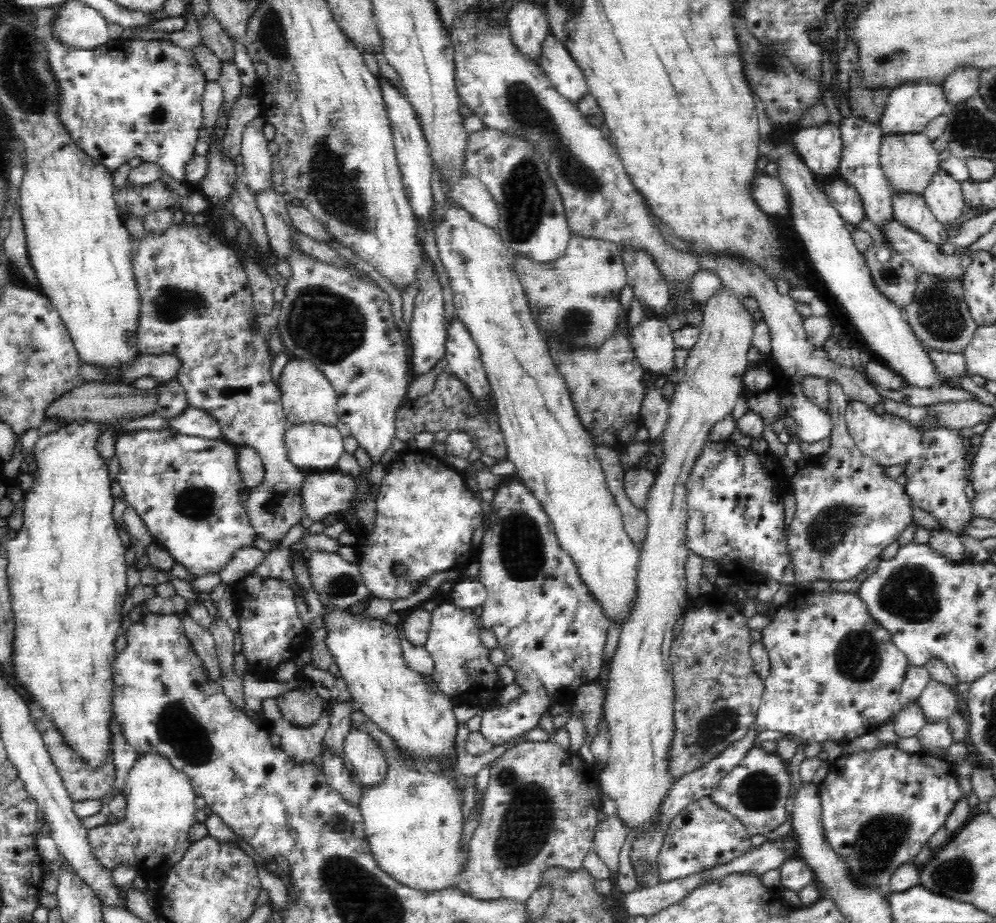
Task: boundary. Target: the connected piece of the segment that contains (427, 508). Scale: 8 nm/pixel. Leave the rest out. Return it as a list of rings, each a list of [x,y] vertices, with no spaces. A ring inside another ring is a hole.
[[[411,449],[400,454],[395,464],[391,468],[388,468],[386,476],[384,476],[382,487],[380,488],[380,495],[375,501],[377,503],[378,512],[376,525],[378,526],[374,528],[374,532],[370,532],[370,534],[368,534],[367,531],[363,537],[358,537],[358,543],[355,545],[356,551],[359,554],[359,569],[361,575],[363,576],[364,582],[366,583],[366,587],[368,587],[368,591],[370,591],[372,594],[372,598],[378,597],[393,601],[407,598],[423,584],[422,580],[426,580],[426,577],[430,576],[431,574],[449,571],[450,569],[458,569],[462,571],[470,563],[470,554],[472,554],[472,550],[476,548],[472,544],[472,536],[474,531],[481,526],[482,522],[484,522],[484,513],[480,507],[480,502],[474,498],[474,492],[472,492],[472,490],[470,490],[467,486],[466,480],[464,480],[462,473],[451,468],[443,471],[433,471],[428,470],[428,468],[434,468],[434,466],[432,466],[432,463],[430,463],[429,460],[424,458],[423,452]],[[394,562],[399,562],[400,564],[407,566],[407,577],[391,576],[390,568],[392,568],[392,564],[394,564]]]

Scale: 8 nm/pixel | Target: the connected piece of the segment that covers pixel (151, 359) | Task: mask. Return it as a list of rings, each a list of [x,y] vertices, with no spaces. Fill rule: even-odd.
[[[140,354],[131,362],[131,365],[123,368],[121,378],[130,385],[136,381],[136,378],[152,374],[156,380],[163,383],[177,378],[179,365],[179,358],[171,354],[158,356]]]

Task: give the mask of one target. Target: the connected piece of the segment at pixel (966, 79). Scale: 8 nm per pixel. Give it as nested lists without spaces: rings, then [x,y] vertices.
[[[958,68],[958,72],[946,78],[942,84],[942,90],[945,91],[946,102],[949,110],[954,110],[960,104],[966,104],[969,98],[972,98],[979,91],[980,70],[974,68]]]

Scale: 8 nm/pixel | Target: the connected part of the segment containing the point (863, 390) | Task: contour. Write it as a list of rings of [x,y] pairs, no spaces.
[[[702,256],[699,260],[700,268],[715,272],[722,281],[724,287],[728,287],[734,295],[742,297],[752,297],[762,312],[763,319],[769,326],[771,334],[771,356],[786,376],[786,380],[791,380],[794,384],[800,384],[805,376],[815,376],[834,381],[842,387],[842,391],[848,399],[864,402],[873,407],[878,404],[882,397],[878,392],[860,375],[855,369],[843,367],[828,358],[828,353],[824,349],[815,347],[808,339],[803,327],[802,315],[796,310],[796,302],[790,295],[781,295],[776,291],[776,285],[766,273],[758,267],[748,263],[740,263],[731,258],[719,258],[718,256]]]

